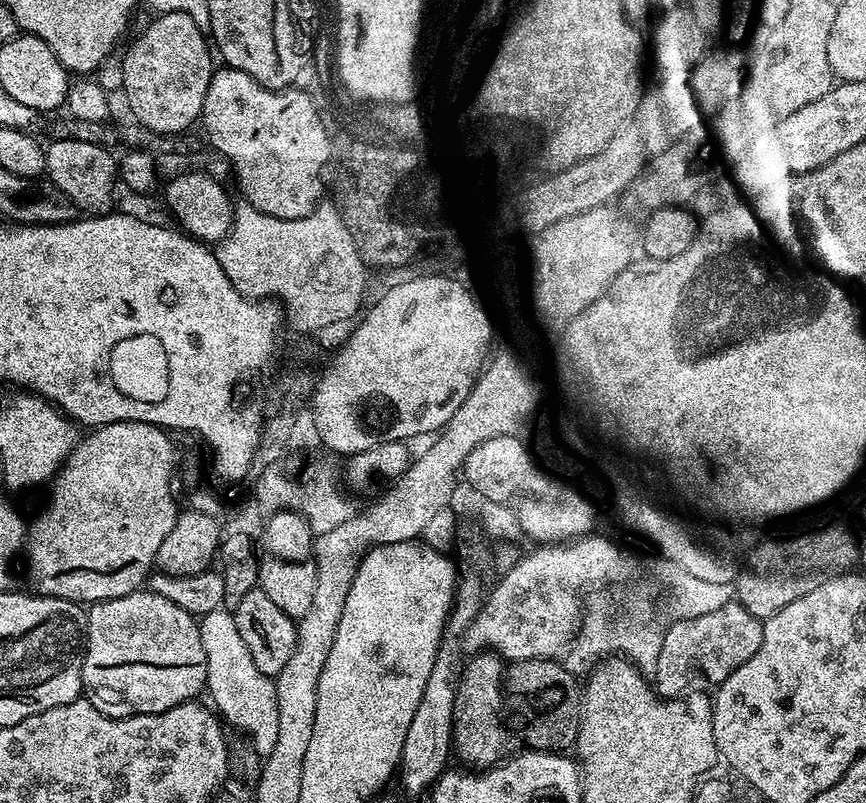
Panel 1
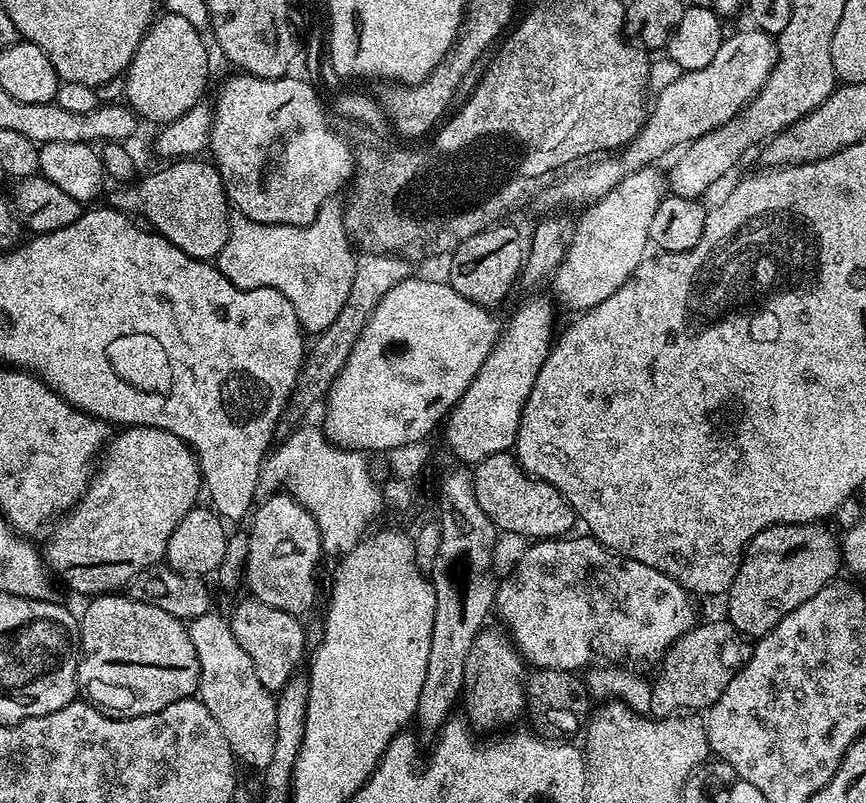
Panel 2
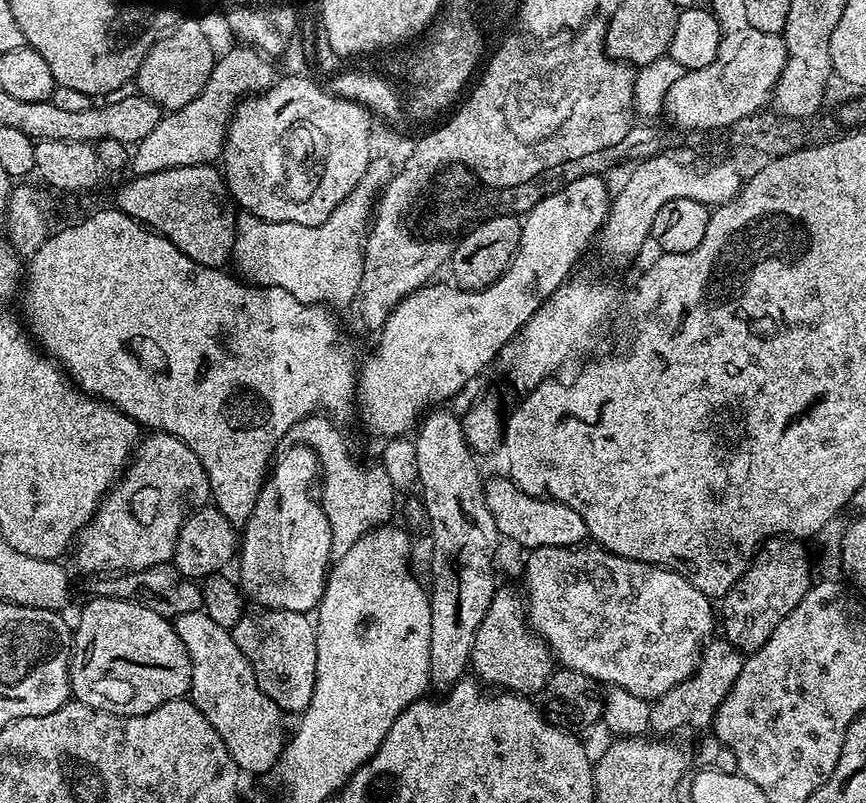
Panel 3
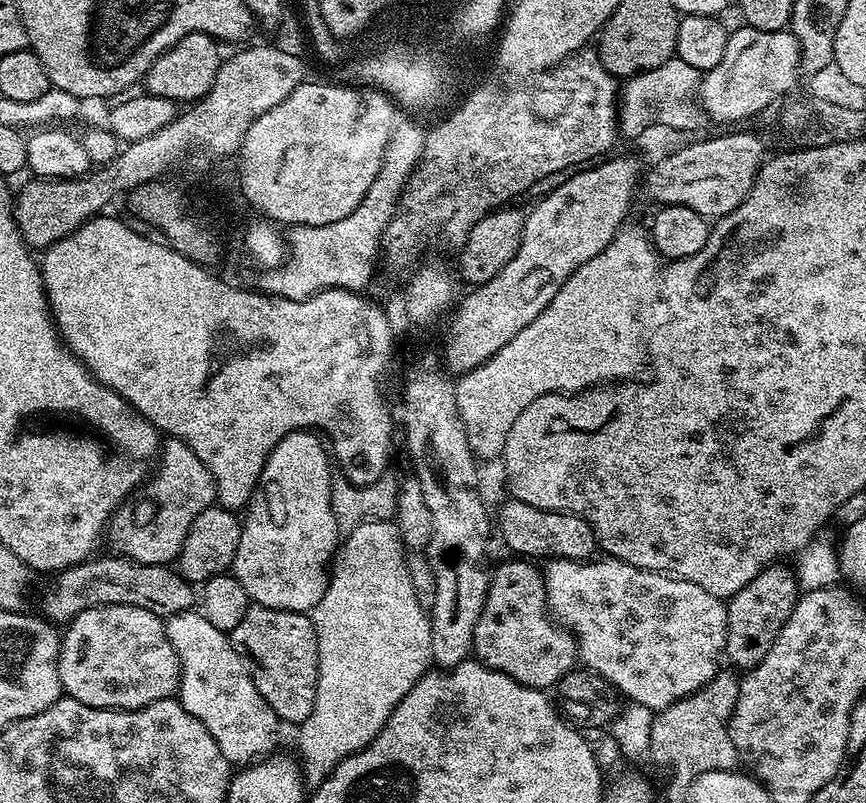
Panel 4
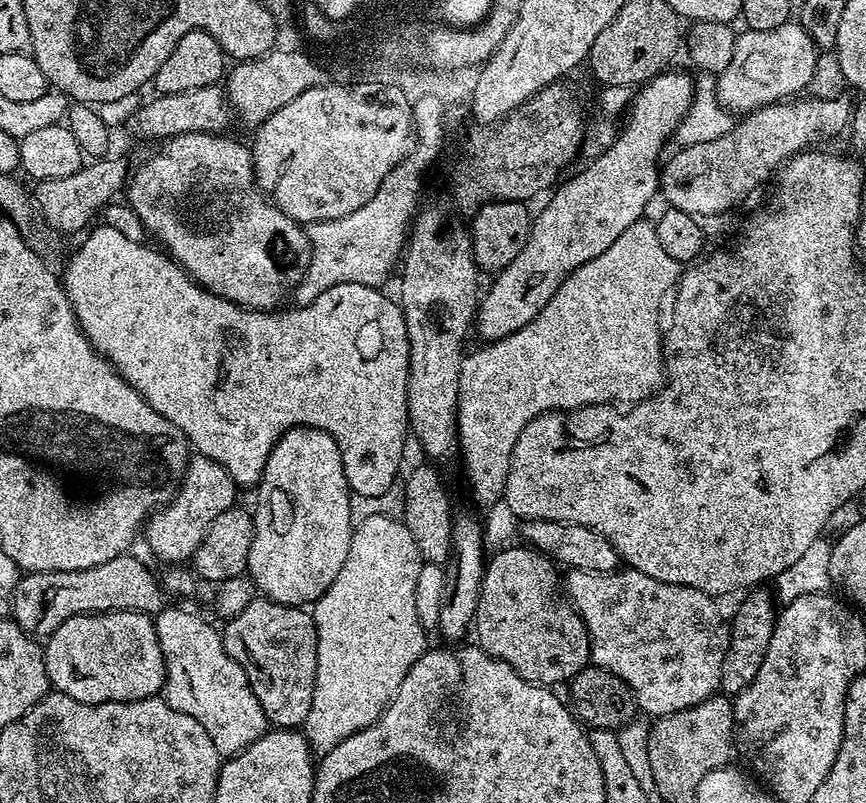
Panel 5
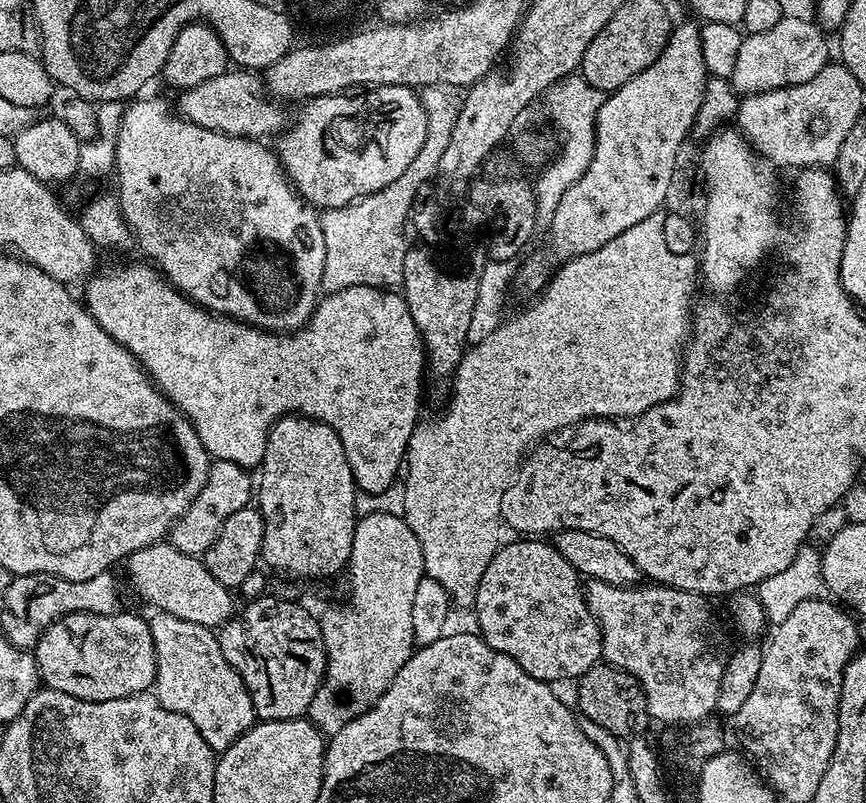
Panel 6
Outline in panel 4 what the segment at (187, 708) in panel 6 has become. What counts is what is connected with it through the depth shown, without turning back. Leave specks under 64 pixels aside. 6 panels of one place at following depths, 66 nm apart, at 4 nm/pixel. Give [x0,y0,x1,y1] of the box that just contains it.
[164,610,278,766]

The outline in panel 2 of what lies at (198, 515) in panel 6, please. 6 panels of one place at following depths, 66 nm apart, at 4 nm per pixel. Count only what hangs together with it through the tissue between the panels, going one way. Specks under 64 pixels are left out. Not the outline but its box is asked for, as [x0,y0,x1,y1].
[42,426,202,598]

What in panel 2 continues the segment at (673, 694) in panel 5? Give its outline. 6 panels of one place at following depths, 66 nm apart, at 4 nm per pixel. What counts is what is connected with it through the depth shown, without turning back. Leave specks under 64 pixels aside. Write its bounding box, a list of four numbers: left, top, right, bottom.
[494,534,697,674]

